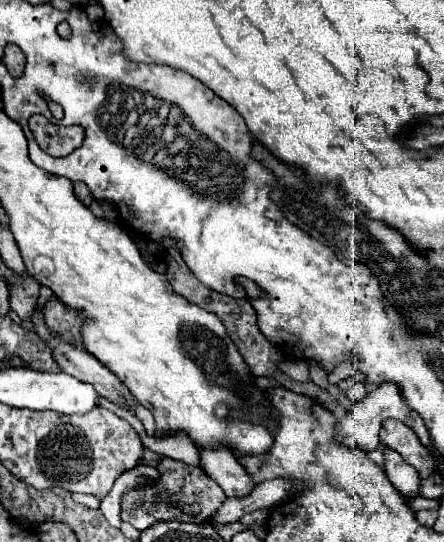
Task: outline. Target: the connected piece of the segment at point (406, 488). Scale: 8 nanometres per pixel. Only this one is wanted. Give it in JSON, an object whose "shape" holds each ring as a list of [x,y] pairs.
{"shape":[[[383,448],[383,452],[385,452],[385,474],[389,476],[391,484],[397,488],[397,492],[403,494],[403,498],[407,498],[407,500],[421,496],[419,474],[399,456],[399,452],[395,452],[391,448]]]}

